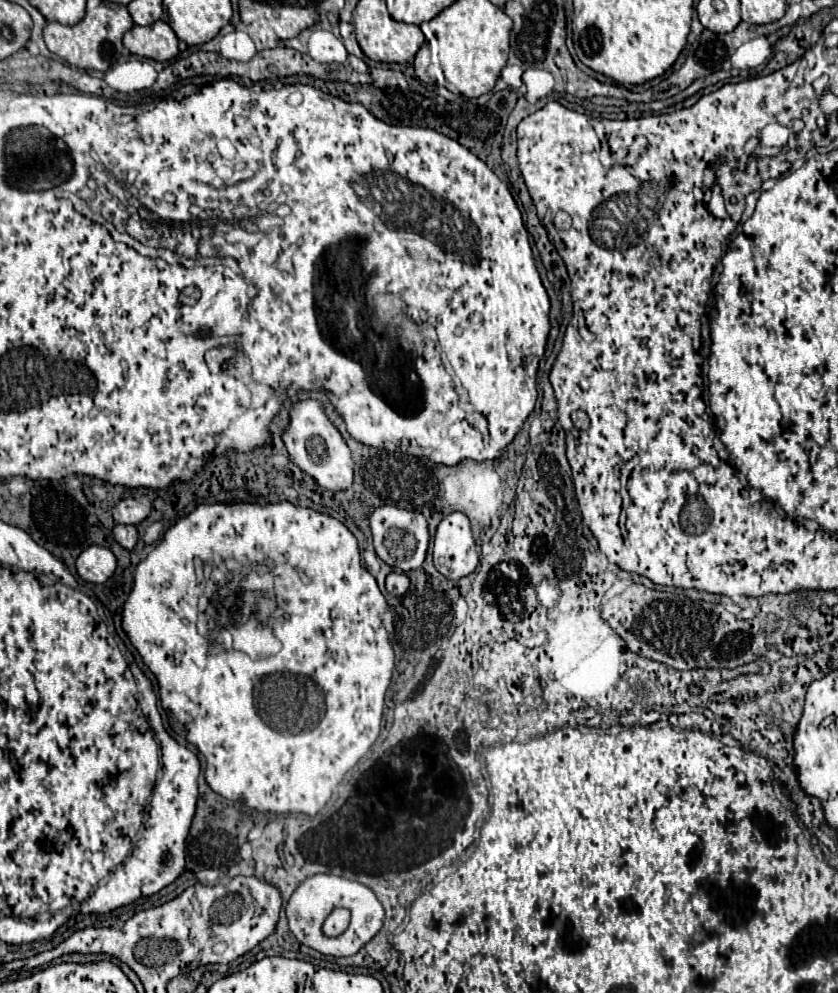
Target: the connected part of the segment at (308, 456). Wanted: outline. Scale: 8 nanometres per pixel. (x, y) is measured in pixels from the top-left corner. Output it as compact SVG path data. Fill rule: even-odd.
M308 399L300 401L290 411L290 427L282 435L286 449L290 453L290 459L306 473L310 475L320 487L330 491L344 491L353 484L354 461L350 455L350 449L338 429L328 421L324 415L324 409L318 401Z

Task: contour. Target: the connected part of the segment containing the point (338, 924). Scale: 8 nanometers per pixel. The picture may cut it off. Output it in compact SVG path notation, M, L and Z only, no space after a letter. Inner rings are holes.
M334 909L328 919L324 921L324 933L328 937L336 937L340 935L350 923L350 911L348 909Z

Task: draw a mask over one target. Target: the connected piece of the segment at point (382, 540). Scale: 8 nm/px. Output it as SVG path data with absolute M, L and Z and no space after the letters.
M384 505L384 507L374 509L374 513L370 515L370 529L372 529L372 541L374 541L376 555L386 565L390 565L396 571L412 571L412 569L422 567L428 541L430 541L430 533L428 533L426 519L420 513L404 511L394 505Z

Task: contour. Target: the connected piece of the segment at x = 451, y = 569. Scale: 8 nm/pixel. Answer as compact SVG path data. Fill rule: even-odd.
M450 513L438 523L432 549L434 567L446 579L462 579L478 565L476 541L464 513Z

